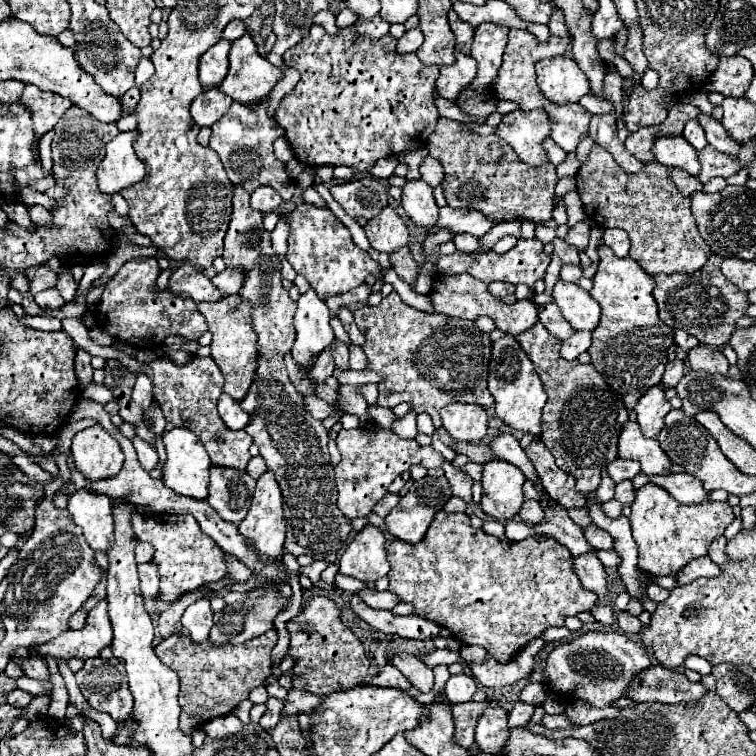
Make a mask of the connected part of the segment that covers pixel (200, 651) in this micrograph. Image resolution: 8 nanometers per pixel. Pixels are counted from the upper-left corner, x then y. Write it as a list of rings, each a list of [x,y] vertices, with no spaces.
[[[178,627],[168,639],[164,639],[154,651],[172,671],[180,677],[179,704],[181,706],[180,727],[182,733],[192,733],[194,729],[206,725],[214,717],[222,717],[232,713],[238,703],[248,699],[248,693],[254,687],[260,687],[264,679],[272,673],[272,659],[270,651],[276,645],[278,633],[270,629],[268,633],[242,643],[242,645],[212,645],[204,641],[194,645],[188,635],[182,633]]]

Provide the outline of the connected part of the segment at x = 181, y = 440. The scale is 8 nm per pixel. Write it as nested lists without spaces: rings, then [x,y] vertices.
[[[174,427],[170,431],[162,433],[162,443],[166,449],[166,463],[164,463],[164,483],[172,491],[194,497],[194,499],[206,499],[208,495],[208,475],[210,475],[210,457],[206,455],[206,449],[202,441],[186,431],[186,427]]]

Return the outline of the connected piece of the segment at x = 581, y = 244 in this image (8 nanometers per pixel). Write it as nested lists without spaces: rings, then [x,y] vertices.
[[[580,221],[576,223],[568,235],[566,235],[566,241],[574,247],[578,247],[580,251],[584,251],[588,247],[588,237],[590,237],[590,223],[588,221]]]

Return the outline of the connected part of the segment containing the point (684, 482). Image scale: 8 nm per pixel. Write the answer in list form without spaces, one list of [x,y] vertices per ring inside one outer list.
[[[680,473],[680,475],[652,475],[650,483],[656,483],[660,487],[664,487],[666,491],[670,491],[670,495],[684,505],[698,505],[698,503],[706,503],[710,493],[702,487],[702,483],[698,483],[698,479],[694,479],[688,473]]]

